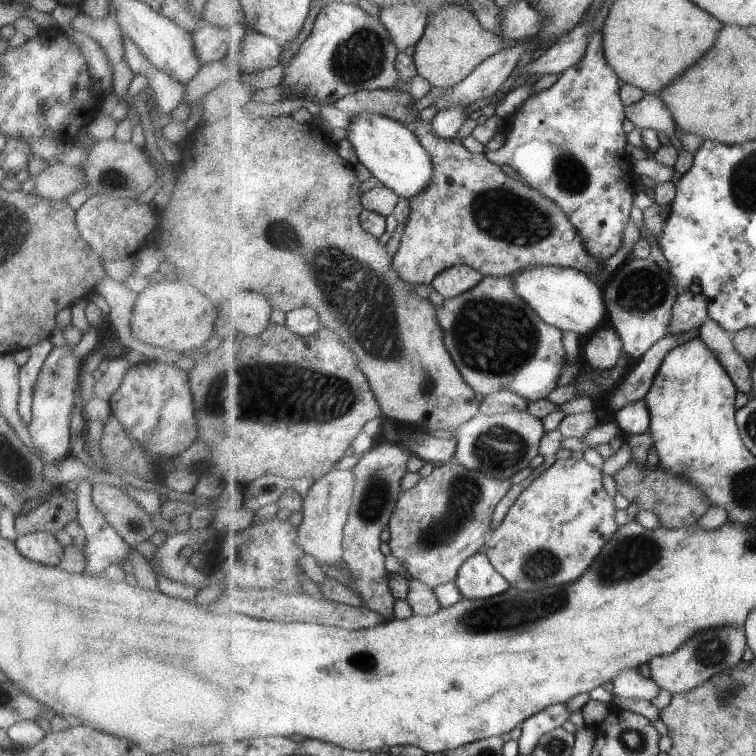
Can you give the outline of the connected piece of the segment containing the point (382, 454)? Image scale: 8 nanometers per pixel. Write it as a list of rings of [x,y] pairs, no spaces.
[[[381,442],[362,455],[362,459],[352,468],[356,487],[353,506],[344,528],[344,563],[353,577],[353,587],[363,599],[363,606],[382,614],[387,620],[395,619],[395,595],[387,580],[385,554],[381,552],[383,530],[388,528],[397,501],[405,492],[401,488],[403,476],[409,472],[408,464],[412,453],[398,448],[397,442]]]

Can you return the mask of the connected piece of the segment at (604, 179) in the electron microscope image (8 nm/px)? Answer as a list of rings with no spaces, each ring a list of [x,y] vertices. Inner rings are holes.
[[[595,31],[588,38],[581,60],[564,70],[548,89],[527,98],[514,117],[509,115],[505,119],[509,128],[504,145],[496,151],[486,152],[491,162],[511,166],[523,182],[563,207],[582,234],[587,250],[602,261],[611,258],[621,248],[623,232],[631,218],[633,198],[639,188],[635,182],[634,162],[627,152],[627,132],[623,130],[626,110],[619,79],[608,63],[603,33]]]

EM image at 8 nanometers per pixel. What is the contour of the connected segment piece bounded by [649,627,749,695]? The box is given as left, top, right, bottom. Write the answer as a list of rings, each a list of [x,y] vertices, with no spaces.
[[[745,627],[711,628],[701,631],[677,652],[653,658],[649,662],[652,668],[651,678],[672,695],[693,690],[716,674],[721,674],[743,662],[743,652],[747,650],[748,644]]]

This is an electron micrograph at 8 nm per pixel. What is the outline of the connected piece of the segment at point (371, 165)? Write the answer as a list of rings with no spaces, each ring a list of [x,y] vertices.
[[[361,113],[351,116],[346,131],[362,164],[378,178],[379,183],[392,188],[401,198],[416,198],[434,181],[433,158],[418,136],[402,122],[385,113]]]

